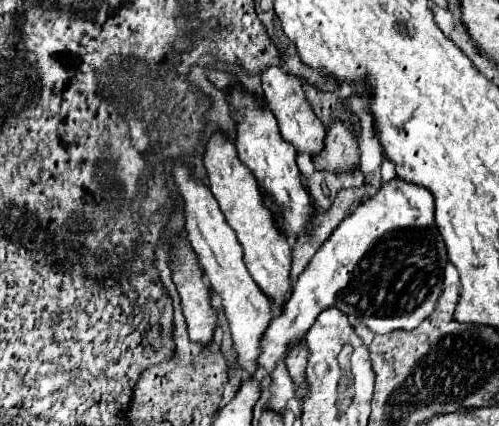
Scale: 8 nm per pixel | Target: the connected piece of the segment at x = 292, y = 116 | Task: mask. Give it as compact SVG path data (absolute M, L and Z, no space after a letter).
M269 66L267 70L261 72L261 86L263 86L263 94L265 94L265 100L267 100L267 106L271 108L271 112L279 120L281 136L287 142L291 142L301 152L309 152L311 156L319 154L323 150L325 126L321 124L321 120L311 110L311 106L309 106L309 102L305 98L305 92L301 88L301 80L291 76L291 74L287 74L279 66Z

